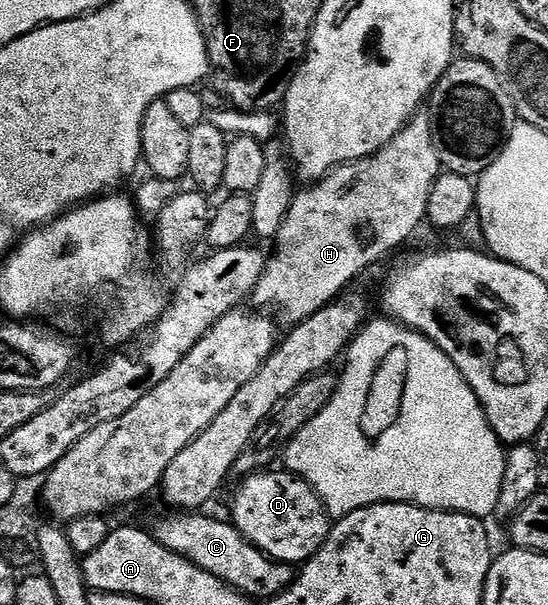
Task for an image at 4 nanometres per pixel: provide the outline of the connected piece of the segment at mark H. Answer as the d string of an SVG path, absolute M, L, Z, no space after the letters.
M419 113L406 124L406 128L400 133L396 133L396 137L392 137L392 141L388 141L388 145L384 145L376 153L372 153L363 159L353 159L350 163L341 163L339 167L335 167L325 175L323 179L311 182L309 185L295 194L291 201L291 207L287 211L287 216L284 217L283 224L276 236L276 243L278 248L266 260L266 268L260 277L260 281L254 286L254 293L252 296L252 303L255 308L268 309L264 307L271 307L272 310L278 311L277 318L283 324L293 325L302 323L308 317L312 317L320 309L324 309L327 303L333 303L335 299L339 298L347 290L346 287L353 281L357 275L362 275L369 269L373 263L381 261L385 255L390 255L414 230L417 229L421 223L426 219L426 210L428 209L428 193L432 193L432 185L438 179L440 174L440 164L436 157L436 149L432 145L432 133L430 132L430 116L426 113Z

